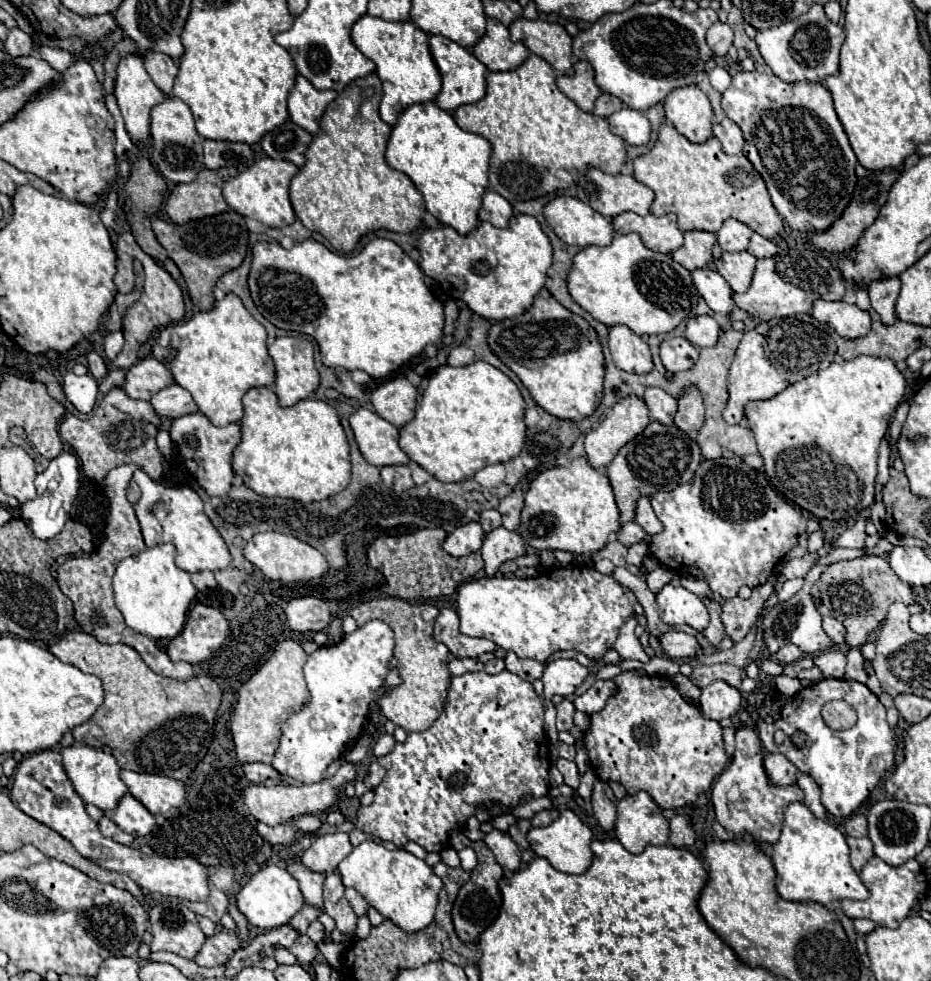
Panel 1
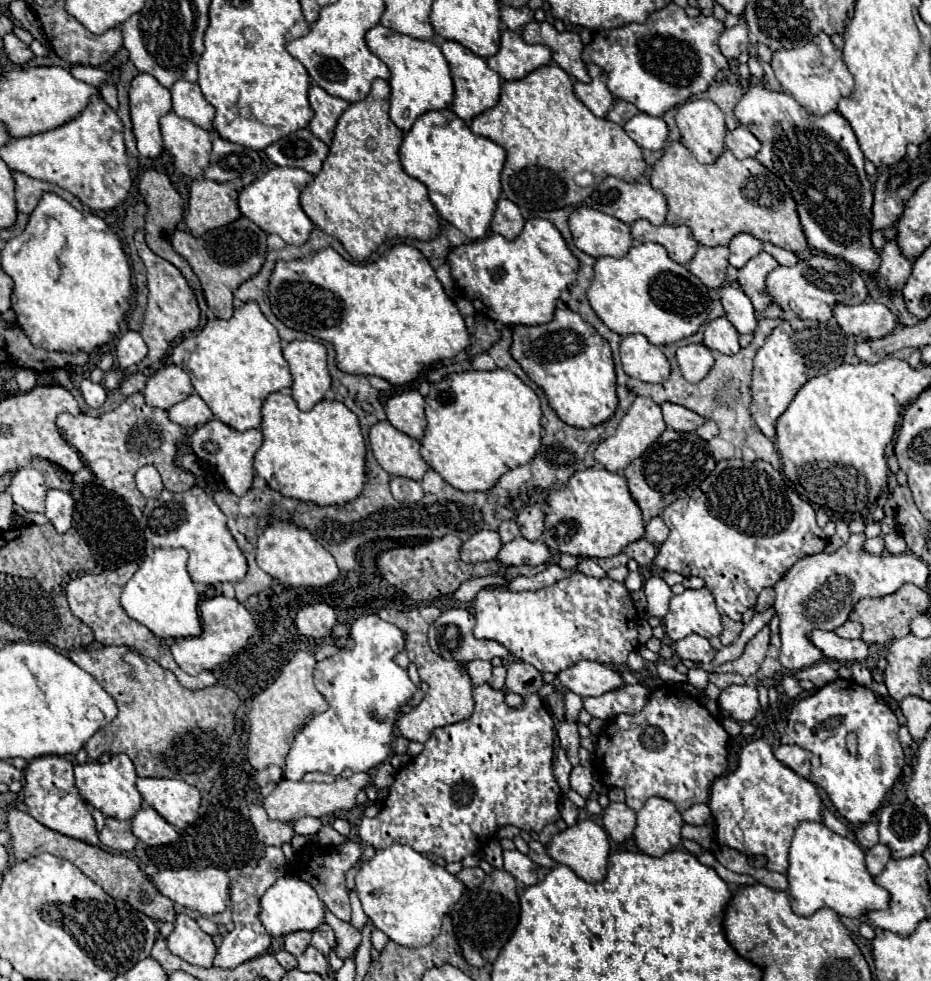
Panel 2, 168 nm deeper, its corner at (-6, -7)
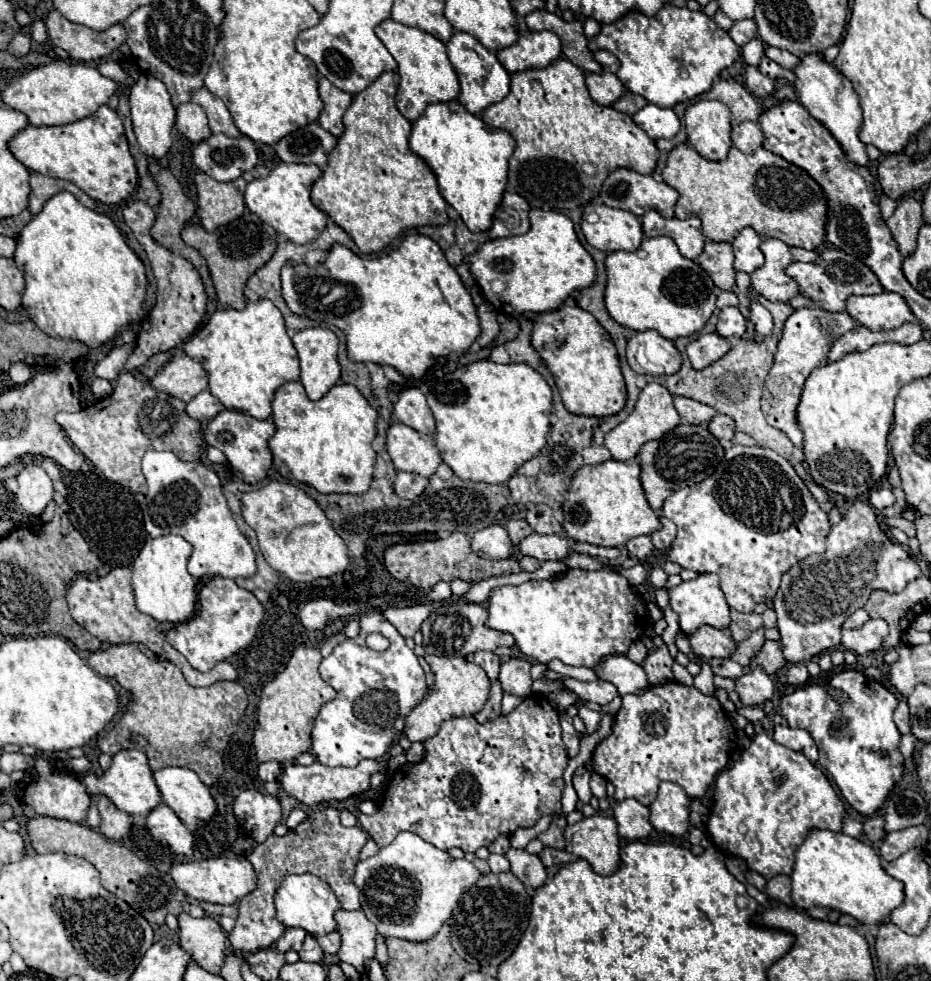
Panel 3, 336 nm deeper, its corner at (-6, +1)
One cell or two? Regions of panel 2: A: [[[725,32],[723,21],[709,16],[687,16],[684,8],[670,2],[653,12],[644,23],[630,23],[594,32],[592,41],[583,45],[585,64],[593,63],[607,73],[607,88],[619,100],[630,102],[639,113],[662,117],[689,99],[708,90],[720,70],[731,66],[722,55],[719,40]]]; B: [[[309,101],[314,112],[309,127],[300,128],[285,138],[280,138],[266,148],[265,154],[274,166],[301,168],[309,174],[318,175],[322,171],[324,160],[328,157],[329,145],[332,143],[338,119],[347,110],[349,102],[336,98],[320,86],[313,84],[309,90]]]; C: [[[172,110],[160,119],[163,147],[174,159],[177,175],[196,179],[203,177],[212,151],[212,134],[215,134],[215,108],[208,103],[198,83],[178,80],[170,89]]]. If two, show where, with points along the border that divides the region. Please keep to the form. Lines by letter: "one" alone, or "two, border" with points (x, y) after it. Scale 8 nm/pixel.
A: one
B: two, border (309, 127), (318, 138), (328, 145)
C: two, border (170, 111), (189, 119), (211, 134)

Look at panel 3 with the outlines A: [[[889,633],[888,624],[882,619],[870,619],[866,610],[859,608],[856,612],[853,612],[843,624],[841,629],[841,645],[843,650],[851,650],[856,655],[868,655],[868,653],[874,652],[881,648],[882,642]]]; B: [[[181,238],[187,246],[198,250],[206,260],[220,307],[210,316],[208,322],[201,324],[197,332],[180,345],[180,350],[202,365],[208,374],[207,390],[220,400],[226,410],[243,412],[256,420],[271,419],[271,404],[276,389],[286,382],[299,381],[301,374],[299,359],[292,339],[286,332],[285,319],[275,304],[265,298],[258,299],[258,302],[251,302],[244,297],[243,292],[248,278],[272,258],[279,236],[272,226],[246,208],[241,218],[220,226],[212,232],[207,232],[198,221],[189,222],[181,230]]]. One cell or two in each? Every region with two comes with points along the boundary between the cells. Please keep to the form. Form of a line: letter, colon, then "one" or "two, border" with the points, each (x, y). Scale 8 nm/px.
A: two, border (871, 619), (868, 619), (859, 627), (843, 629)
B: two, border (247, 300), (241, 309), (220, 307)

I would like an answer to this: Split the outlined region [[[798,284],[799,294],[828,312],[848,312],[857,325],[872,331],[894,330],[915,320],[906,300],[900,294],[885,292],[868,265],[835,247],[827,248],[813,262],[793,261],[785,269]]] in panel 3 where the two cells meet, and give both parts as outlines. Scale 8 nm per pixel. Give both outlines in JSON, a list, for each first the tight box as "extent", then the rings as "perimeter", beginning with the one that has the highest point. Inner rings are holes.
[{"extent":[785,247,885,312],"perimeter":[[[835,247],[824,249],[813,262],[793,261],[785,269],[785,273],[798,284],[801,296],[809,298],[815,306],[828,312],[845,311],[846,299],[850,295],[873,295],[885,292],[868,265]]]},{"extent":[845,292,915,331],"perimeter":[[[882,292],[873,295],[850,295],[845,311],[857,325],[872,331],[894,330],[915,320],[906,300],[900,294]]]}]

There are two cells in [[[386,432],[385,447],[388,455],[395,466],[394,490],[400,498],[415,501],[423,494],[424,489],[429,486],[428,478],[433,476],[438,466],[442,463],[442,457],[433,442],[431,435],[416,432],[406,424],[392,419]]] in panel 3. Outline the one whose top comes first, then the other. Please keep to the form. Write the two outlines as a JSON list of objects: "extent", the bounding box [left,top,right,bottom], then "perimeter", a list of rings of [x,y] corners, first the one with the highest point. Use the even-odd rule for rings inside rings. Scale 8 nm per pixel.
[{"extent":[384,419,443,478],"perimeter":[[[392,419],[389,425],[384,437],[385,447],[395,471],[431,478],[443,461],[433,437],[416,432],[396,419]]]},{"extent":[393,471,429,501],"perimeter":[[[404,471],[395,473],[393,487],[400,498],[410,501],[418,500],[427,486],[429,486],[428,478],[424,478],[419,474]]]}]

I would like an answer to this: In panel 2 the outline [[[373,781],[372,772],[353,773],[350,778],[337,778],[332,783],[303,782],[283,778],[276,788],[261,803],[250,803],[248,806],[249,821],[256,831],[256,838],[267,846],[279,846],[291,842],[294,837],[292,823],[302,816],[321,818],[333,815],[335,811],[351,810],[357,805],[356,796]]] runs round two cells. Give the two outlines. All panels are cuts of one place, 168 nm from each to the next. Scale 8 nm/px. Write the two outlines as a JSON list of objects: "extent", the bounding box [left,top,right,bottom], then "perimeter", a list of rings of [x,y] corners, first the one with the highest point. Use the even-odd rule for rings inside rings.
[{"extent":[261,772,373,823],"perimeter":[[[372,772],[353,773],[350,778],[337,778],[332,783],[326,782],[303,782],[283,778],[277,782],[276,788],[267,797],[262,798],[261,804],[271,820],[281,820],[294,823],[302,816],[321,818],[333,815],[335,811],[351,810],[357,805],[356,796],[373,781]]]},{"extent":[248,802,294,846],"perimeter":[[[260,802],[250,803],[248,806],[249,821],[256,831],[256,838],[267,846],[279,846],[291,842],[294,829],[291,823],[281,820],[271,820],[266,809]]]}]

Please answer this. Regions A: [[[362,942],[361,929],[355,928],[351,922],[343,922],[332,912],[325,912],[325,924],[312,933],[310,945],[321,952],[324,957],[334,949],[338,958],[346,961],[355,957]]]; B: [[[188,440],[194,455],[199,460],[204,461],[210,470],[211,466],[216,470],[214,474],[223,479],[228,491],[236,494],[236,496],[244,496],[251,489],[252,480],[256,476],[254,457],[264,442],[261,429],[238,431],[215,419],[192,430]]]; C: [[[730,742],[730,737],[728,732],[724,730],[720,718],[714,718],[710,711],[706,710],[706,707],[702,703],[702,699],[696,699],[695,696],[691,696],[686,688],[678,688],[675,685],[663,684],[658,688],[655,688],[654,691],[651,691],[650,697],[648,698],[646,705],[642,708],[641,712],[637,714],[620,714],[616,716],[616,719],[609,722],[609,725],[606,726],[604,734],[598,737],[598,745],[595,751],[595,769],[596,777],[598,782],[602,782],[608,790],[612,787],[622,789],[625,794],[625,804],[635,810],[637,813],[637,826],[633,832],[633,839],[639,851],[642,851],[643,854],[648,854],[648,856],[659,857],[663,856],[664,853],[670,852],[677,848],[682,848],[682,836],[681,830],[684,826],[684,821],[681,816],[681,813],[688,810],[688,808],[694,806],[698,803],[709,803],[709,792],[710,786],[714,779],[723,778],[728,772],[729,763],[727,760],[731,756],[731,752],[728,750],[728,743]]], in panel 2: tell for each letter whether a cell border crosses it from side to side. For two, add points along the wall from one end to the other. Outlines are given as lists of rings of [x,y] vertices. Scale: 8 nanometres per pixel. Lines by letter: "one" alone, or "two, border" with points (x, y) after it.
A: two, border (325, 922), (333, 931), (334, 947)
B: one
C: two, border (681, 812), (665, 797), (652, 796), (637, 813)

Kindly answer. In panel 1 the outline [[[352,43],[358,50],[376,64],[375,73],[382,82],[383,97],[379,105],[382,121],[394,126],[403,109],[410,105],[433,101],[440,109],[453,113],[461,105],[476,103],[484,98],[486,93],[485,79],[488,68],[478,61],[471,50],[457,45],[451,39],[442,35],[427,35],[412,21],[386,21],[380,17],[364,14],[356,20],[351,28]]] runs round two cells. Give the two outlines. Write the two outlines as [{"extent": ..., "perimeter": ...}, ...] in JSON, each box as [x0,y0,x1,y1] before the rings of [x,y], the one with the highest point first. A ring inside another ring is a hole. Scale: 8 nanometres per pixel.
[{"extent":[351,14,442,126],"perimeter":[[[364,14],[351,28],[352,43],[376,64],[375,73],[382,82],[383,97],[379,105],[382,121],[394,126],[403,109],[410,105],[435,101],[442,81],[429,49],[429,35],[412,21],[386,21]]]},{"extent":[429,35,488,113],"perimeter":[[[442,35],[429,36],[429,49],[442,81],[441,91],[438,92],[433,103],[436,103],[440,109],[447,113],[453,113],[461,105],[476,103],[476,101],[484,98],[488,68],[474,57],[471,50],[457,45],[457,43],[447,39],[447,37],[442,37]]]}]

